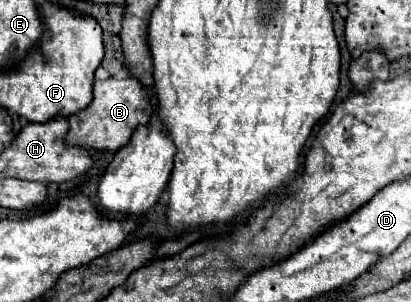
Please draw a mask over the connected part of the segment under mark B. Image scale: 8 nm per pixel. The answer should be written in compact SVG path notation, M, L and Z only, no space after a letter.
M109 77L105 81L95 81L93 85L93 103L69 117L69 133L67 145L89 147L97 151L119 151L125 147L139 125L147 125L153 117L153 105L149 91L137 81L137 77L115 79Z

